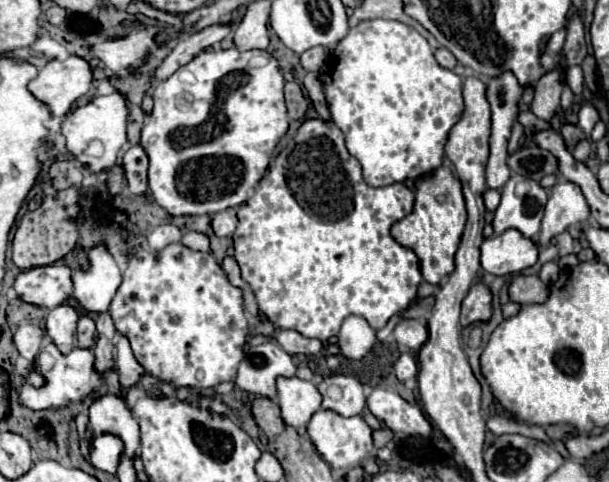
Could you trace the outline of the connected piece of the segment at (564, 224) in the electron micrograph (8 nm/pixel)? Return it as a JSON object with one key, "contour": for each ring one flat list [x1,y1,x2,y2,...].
{"contour":[[572,181,558,183,544,209,542,219,542,231,536,237,540,247,550,245,554,235,566,231,570,225,586,225,590,219,590,205,580,193,578,185,572,185]]}

